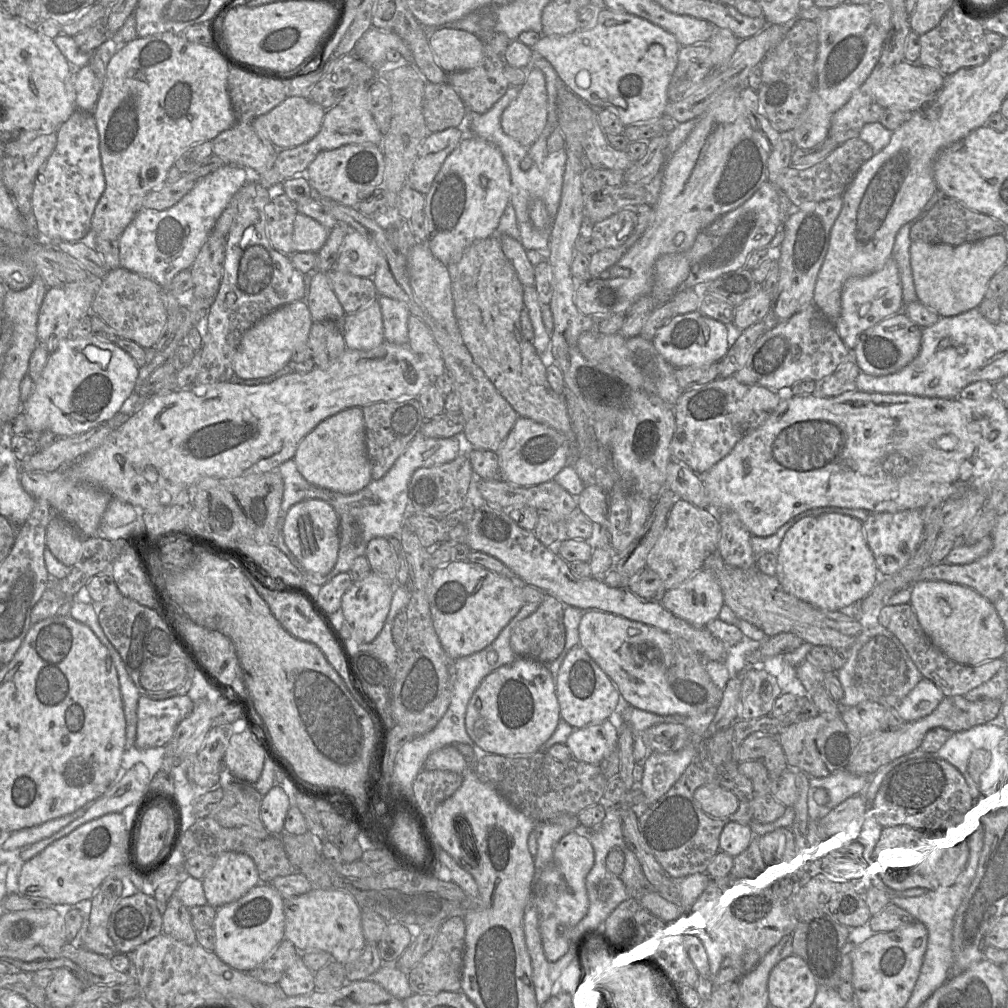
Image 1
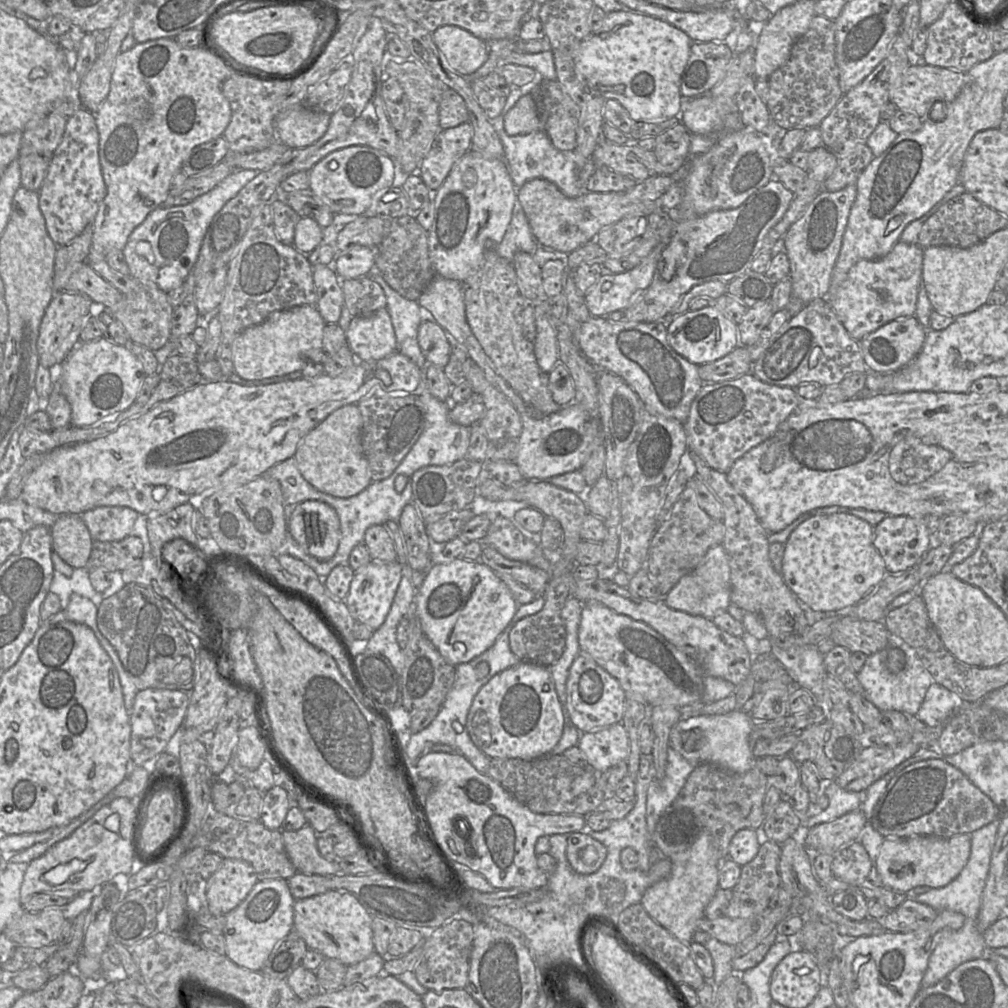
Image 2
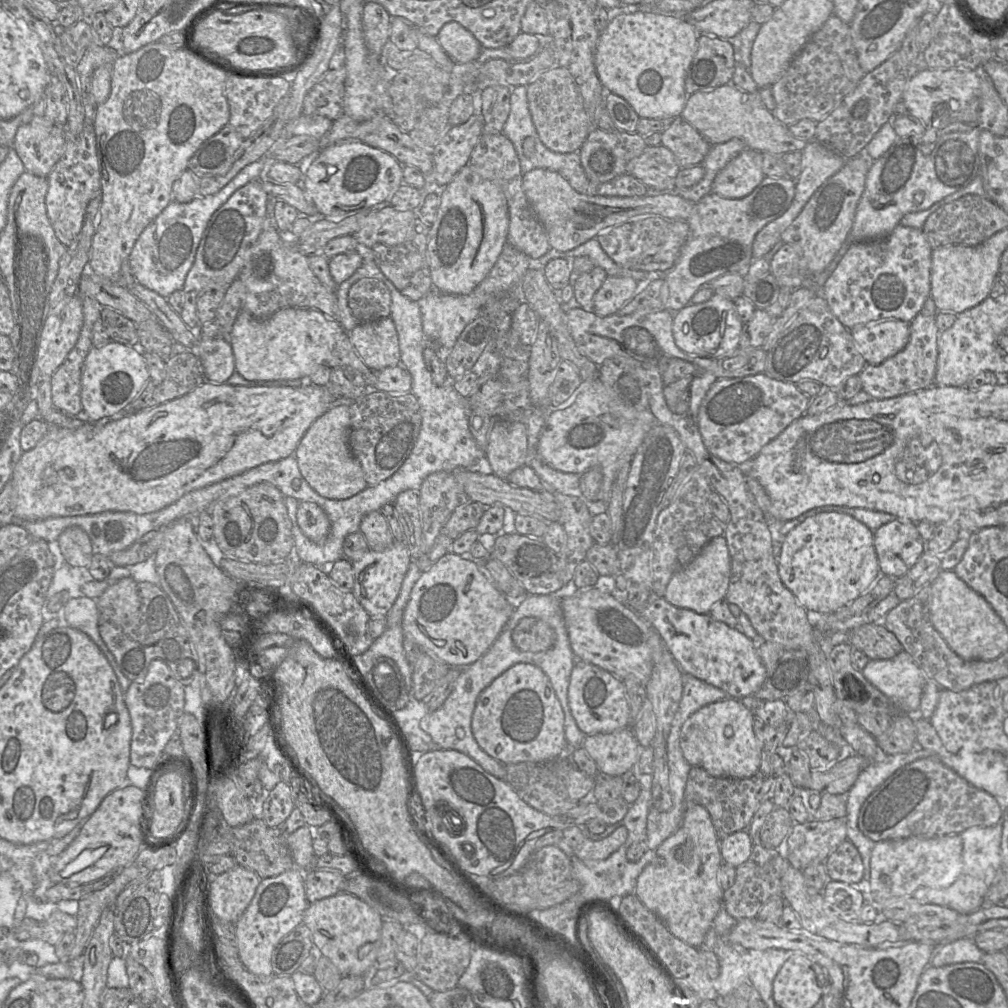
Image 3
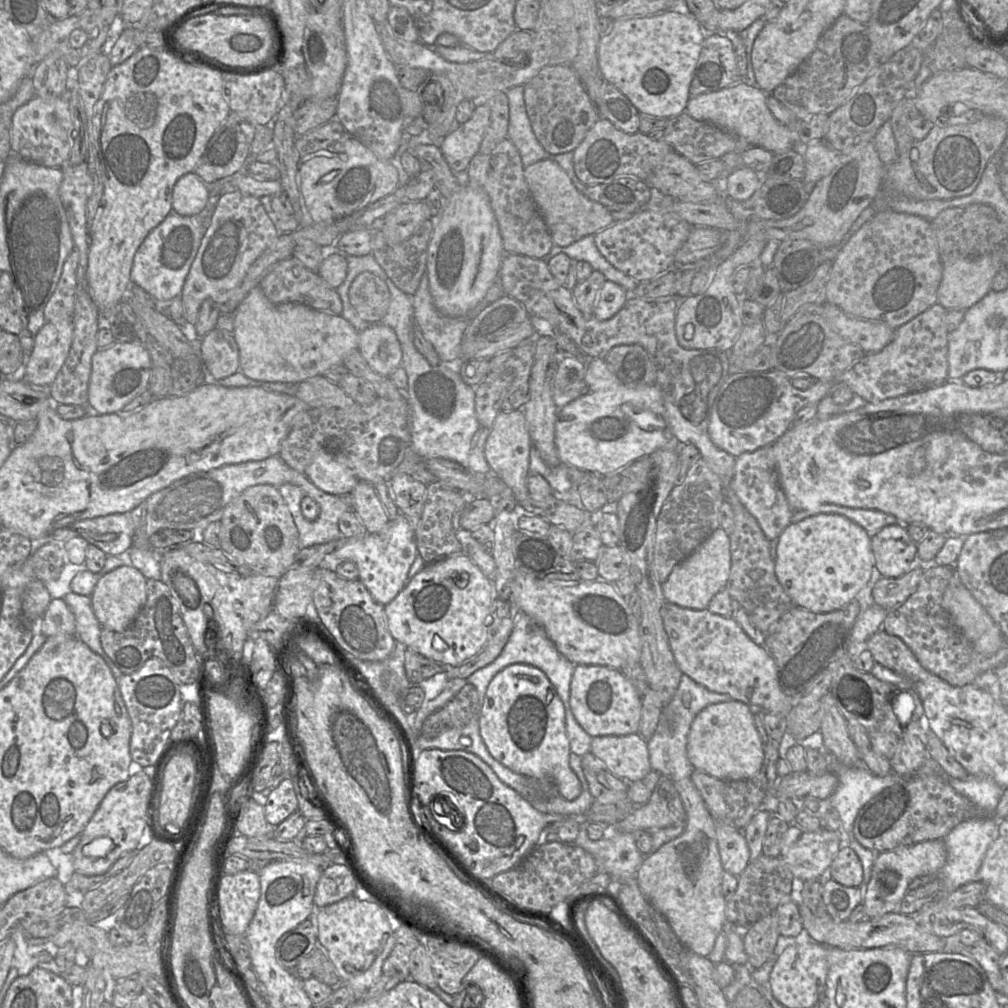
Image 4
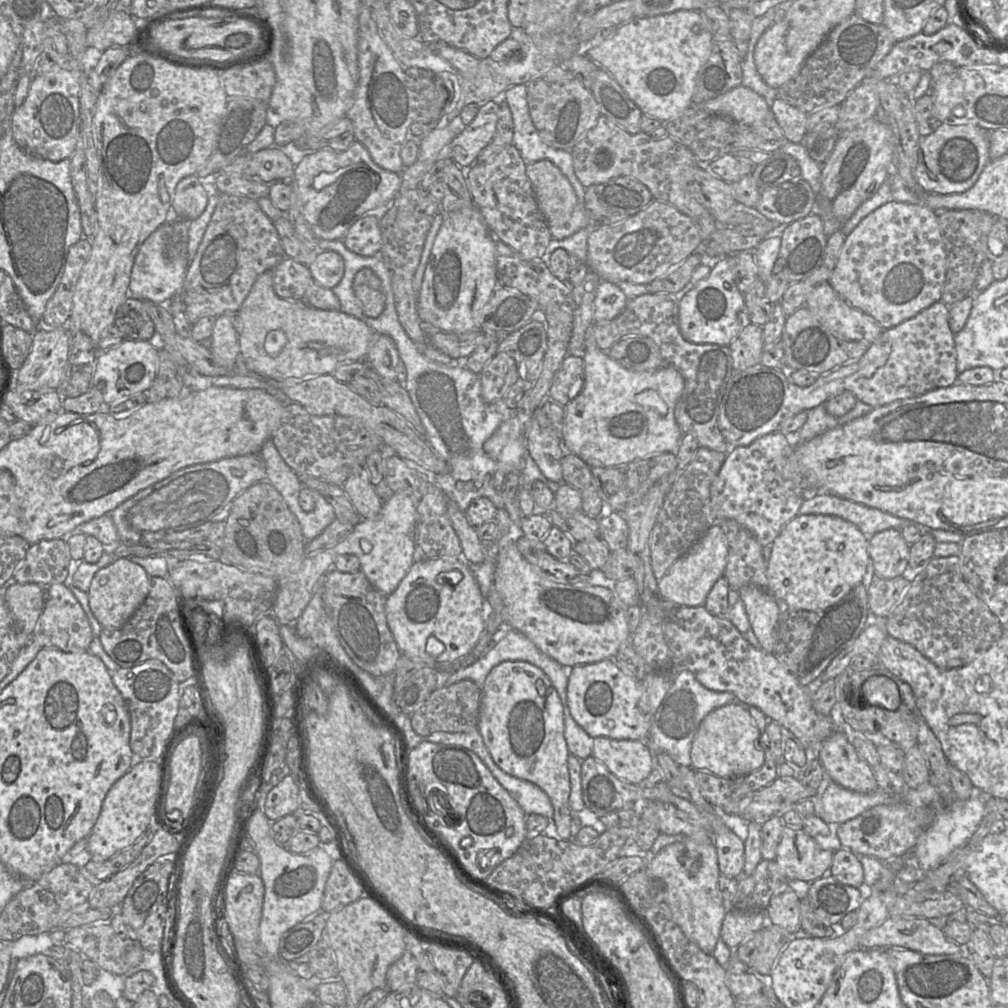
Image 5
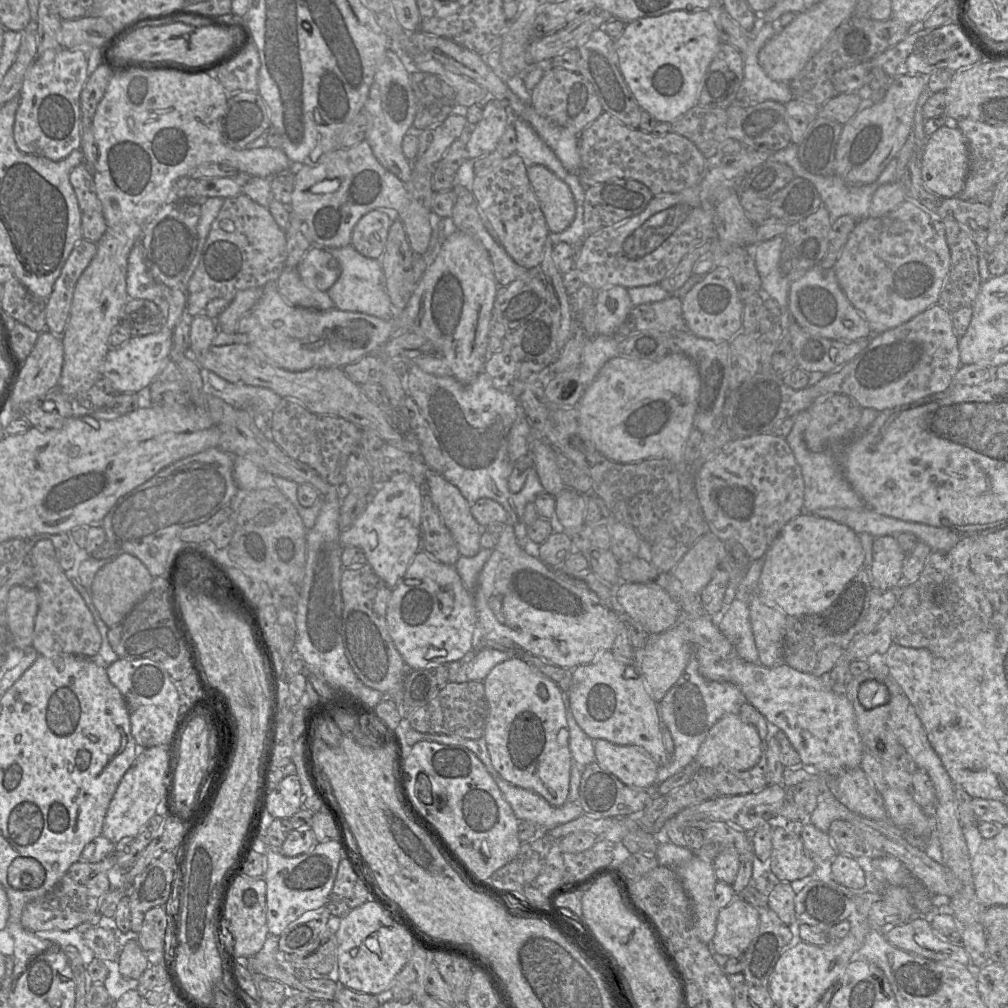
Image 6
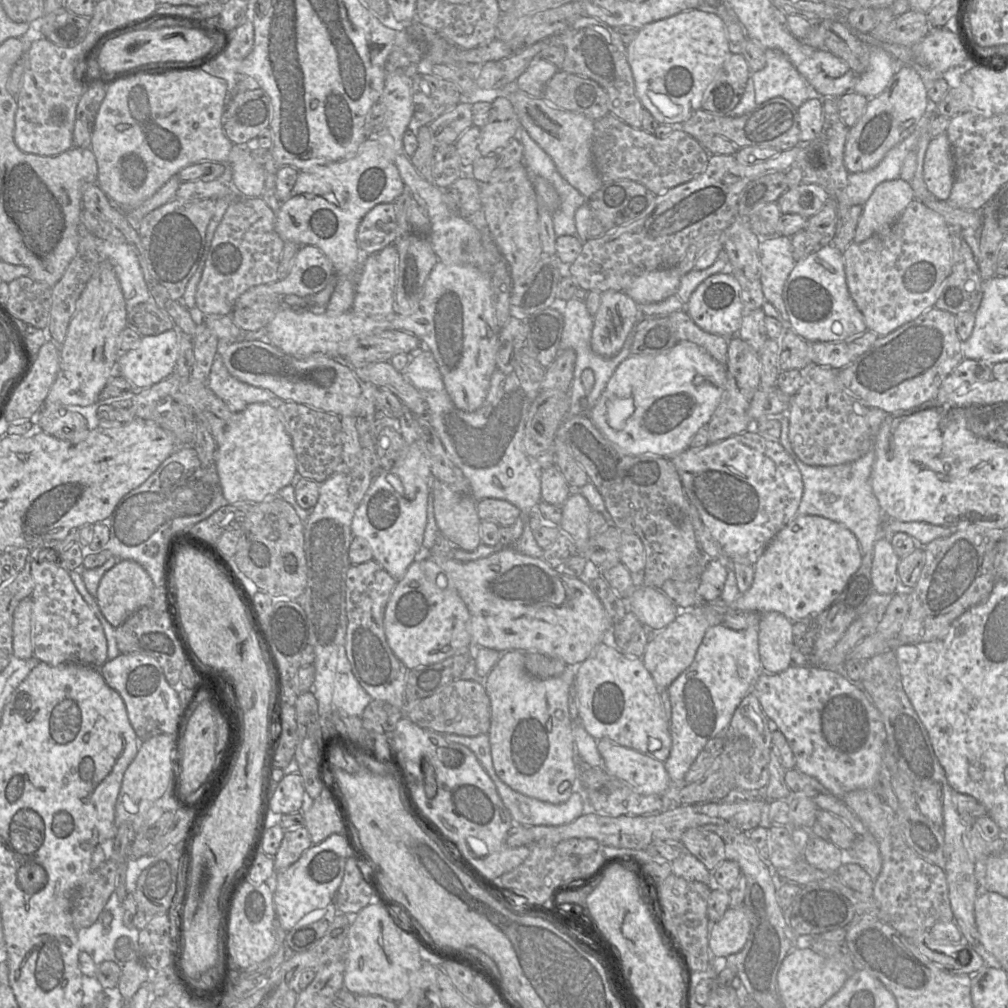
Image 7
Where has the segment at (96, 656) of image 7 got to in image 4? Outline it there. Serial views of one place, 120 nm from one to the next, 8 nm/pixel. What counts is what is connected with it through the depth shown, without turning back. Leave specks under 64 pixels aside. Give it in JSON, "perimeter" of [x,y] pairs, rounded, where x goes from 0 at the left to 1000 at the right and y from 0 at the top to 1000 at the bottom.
{"perimeter":[[[63,593],[50,596],[41,616],[38,617],[36,626],[45,632],[75,630],[73,610]]]}

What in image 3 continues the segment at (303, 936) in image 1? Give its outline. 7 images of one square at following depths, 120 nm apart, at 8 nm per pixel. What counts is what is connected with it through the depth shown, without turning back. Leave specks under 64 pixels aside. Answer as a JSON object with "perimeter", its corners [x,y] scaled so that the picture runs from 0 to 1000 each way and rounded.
{"perimeter":[[[343,886],[335,887],[306,897],[301,917],[310,927],[311,937],[324,949],[340,968],[361,968],[362,981],[368,980],[378,938],[380,911],[365,897]]]}

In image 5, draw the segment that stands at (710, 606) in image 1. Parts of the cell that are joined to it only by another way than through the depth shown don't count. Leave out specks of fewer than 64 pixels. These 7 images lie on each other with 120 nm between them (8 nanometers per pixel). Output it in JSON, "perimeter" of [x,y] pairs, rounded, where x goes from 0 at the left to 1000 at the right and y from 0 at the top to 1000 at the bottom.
{"perimeter":[[[709,519],[679,552],[666,561],[661,569],[653,576],[653,585],[657,594],[671,601],[698,600],[705,583],[718,570],[722,549],[723,542],[718,528],[715,522]]]}

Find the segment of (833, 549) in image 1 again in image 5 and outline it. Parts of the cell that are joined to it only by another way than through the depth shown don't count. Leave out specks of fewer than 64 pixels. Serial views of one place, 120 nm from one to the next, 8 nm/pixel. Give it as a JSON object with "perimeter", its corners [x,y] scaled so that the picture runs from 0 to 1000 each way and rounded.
{"perimeter":[[[792,510],[766,539],[760,561],[763,587],[777,603],[819,605],[856,576],[863,557],[861,540],[862,533],[840,516],[825,511]]]}

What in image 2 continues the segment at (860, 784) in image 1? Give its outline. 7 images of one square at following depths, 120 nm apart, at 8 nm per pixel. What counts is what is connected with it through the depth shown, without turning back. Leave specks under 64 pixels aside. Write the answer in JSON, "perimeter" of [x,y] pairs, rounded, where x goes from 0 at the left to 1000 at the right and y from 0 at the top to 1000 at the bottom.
{"perimeter":[[[813,773],[812,789],[821,791],[821,800],[817,805],[803,811],[797,816],[797,825],[813,817],[824,815],[842,806],[852,804],[856,793],[856,786],[839,785],[832,781],[828,774]]]}

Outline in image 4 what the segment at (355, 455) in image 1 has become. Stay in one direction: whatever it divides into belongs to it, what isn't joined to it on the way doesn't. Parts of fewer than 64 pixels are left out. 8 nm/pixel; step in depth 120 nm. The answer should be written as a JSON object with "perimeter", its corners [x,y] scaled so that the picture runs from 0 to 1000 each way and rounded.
{"perimeter":[[[328,446],[315,447],[302,470],[313,483],[330,491],[347,491],[357,477]]]}

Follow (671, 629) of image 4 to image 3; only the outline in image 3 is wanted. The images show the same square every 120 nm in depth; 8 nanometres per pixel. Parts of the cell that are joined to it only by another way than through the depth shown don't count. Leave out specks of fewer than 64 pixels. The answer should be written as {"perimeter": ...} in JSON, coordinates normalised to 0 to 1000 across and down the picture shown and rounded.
{"perimeter":[[[647,591],[636,606],[630,607],[653,627],[680,669],[717,685],[727,693],[747,690],[757,679],[760,665],[751,644],[745,634],[729,623],[706,614],[703,609],[670,602],[653,591]]]}

